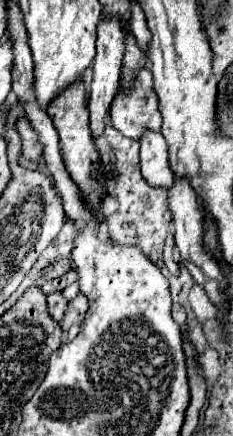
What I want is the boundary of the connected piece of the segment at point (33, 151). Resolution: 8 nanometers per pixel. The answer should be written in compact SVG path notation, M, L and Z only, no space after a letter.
M20 119L20 123L16 125L16 127L20 127L20 137L22 137L22 157L24 159L28 159L28 161L38 161L38 159L42 159L42 143L38 141L38 135L36 135L36 131L32 129L32 125L28 125L28 123L24 123L22 119Z

